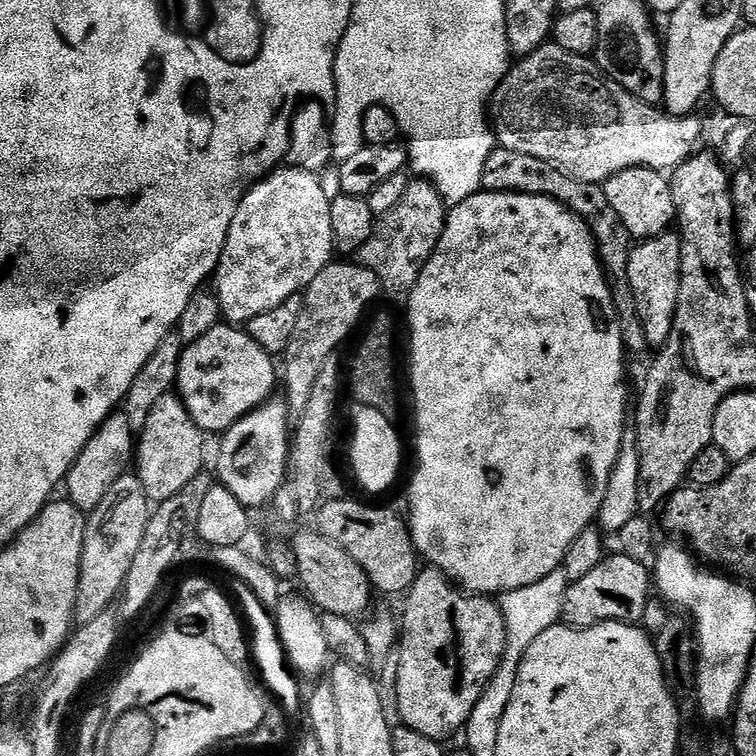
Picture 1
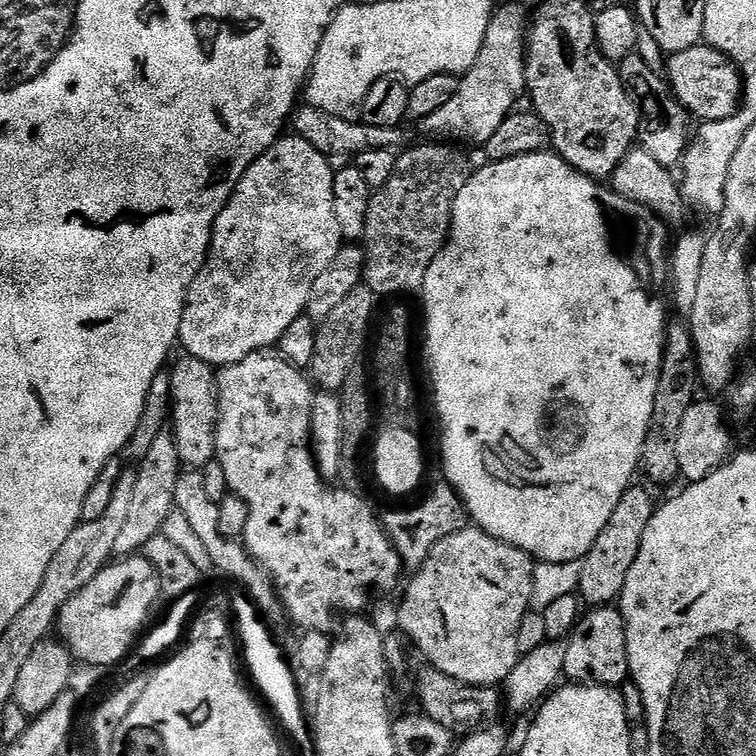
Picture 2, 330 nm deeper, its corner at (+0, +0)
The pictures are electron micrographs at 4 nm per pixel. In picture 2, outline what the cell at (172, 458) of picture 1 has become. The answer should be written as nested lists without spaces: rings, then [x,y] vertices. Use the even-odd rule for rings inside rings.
[[[190,355],[170,368],[172,377],[172,414],[170,430],[176,437],[181,465],[200,470],[216,459],[216,422],[220,418],[220,401],[216,399],[217,369]]]

